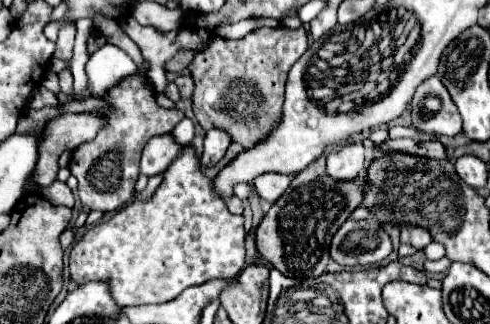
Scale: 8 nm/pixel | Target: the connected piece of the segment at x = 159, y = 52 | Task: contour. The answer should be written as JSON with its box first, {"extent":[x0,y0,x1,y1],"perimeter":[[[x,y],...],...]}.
{"extent":[119,16,199,92],"perimeter":[[[133,16],[119,22],[119,26],[125,30],[129,36],[141,49],[143,58],[151,64],[151,70],[147,72],[153,88],[157,92],[163,92],[167,80],[165,80],[165,70],[163,64],[171,58],[173,52],[179,48],[199,48],[199,38],[195,38],[195,32],[189,32],[187,28],[183,30],[173,30],[167,34],[157,34],[155,28],[145,28],[135,22]]]}

